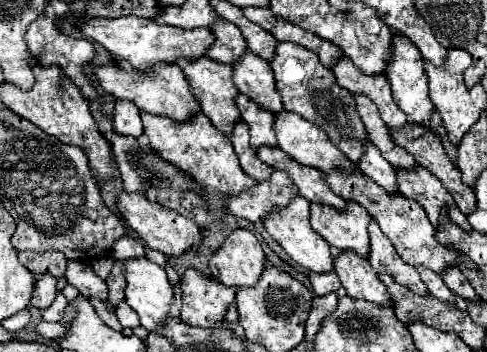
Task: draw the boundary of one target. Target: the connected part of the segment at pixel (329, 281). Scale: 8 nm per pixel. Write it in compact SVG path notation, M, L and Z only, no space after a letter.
M310 272L308 278L310 278L310 282L312 282L312 292L314 292L314 296L326 296L326 294L330 294L330 292L338 292L338 288L340 288L336 272L324 272L322 276L318 276L316 272Z

